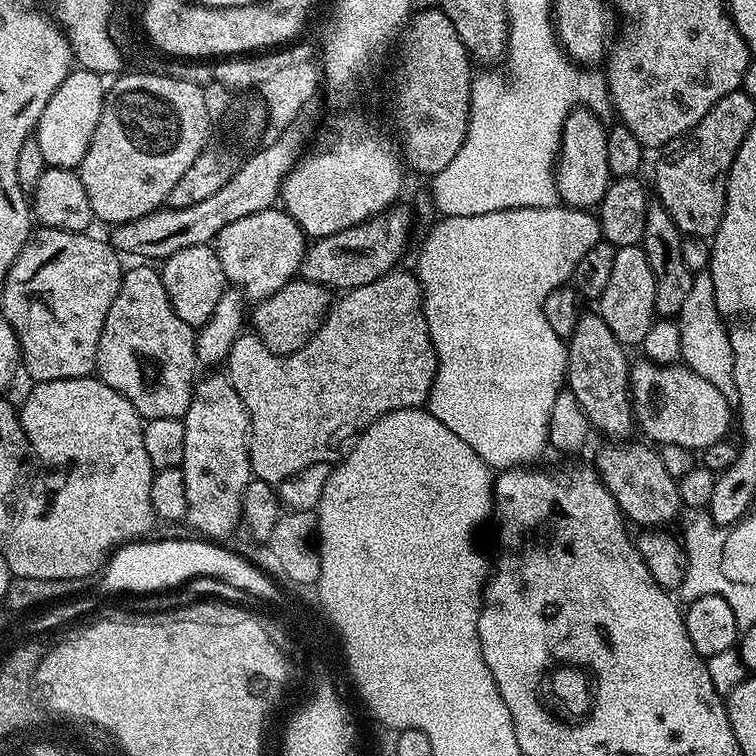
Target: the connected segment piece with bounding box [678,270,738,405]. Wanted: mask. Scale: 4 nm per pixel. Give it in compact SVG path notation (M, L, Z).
M705 270L693 275L690 291L682 302L682 310L678 317L682 334L682 350L680 360L684 367L718 390L722 398L730 405L736 404L738 386L734 386L734 350L730 350L730 338L724 325L724 319L718 314L718 302L714 298L714 282L711 271Z

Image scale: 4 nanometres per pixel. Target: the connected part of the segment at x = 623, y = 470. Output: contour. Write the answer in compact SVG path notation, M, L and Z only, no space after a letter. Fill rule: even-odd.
M608 442L594 459L600 481L610 490L614 502L633 525L641 524L644 530L656 530L682 512L680 485L662 466L662 458L655 447L633 442ZM652 447L652 448L647 448Z

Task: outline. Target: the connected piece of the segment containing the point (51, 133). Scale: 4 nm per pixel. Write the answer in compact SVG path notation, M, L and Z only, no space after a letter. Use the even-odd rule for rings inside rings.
M82 67L69 72L62 86L54 90L50 102L46 102L46 110L42 110L42 118L38 118L34 133L47 167L79 169L82 158L86 158L90 138L94 138L94 126L98 126L98 118L102 118L105 91L105 77Z

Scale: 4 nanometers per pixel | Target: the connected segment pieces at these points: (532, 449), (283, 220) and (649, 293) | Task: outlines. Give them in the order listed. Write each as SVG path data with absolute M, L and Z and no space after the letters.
M557 206L555 208L511 208L510 210L494 210L490 214L474 214L473 216L445 216L437 219L437 224L428 232L428 237L424 240L424 245L420 248L420 253L416 256L416 268L414 267L414 275L420 282L422 289L422 299L424 302L424 317L426 318L426 326L428 333L432 339L432 345L436 351L436 377L430 386L430 394L428 395L428 403L426 410L434 418L438 418L438 422L442 422L442 426L447 426L453 434L458 434L458 438L462 438L462 442L466 442L466 446L470 446L470 450L474 450L474 454L478 454L478 458L482 458L482 462L486 462L489 468L493 470L504 471L507 468L525 467L536 462L536 458L543 452L546 446L546 440L550 438L551 424L554 418L556 400L561 395L563 386L566 382L568 373L568 349L567 343L558 337L554 329L552 329L543 313L543 303L550 290L555 287L562 287L571 281L574 270L578 266L578 262L582 262L582 257L590 250L590 246L601 243L600 221L591 211L583 208L570 208L567 206Z
M273 206L230 222L216 235L214 247L229 285L240 289L249 301L259 302L282 290L299 273L306 237L283 207Z
M640 244L616 249L614 267L608 285L606 285L606 290L602 290L598 301L598 314L604 319L606 326L610 326L610 334L614 334L614 338L618 338L620 344L625 346L643 345L646 333L650 331L652 321L657 319L657 314L654 306L654 270L650 270L650 262Z

